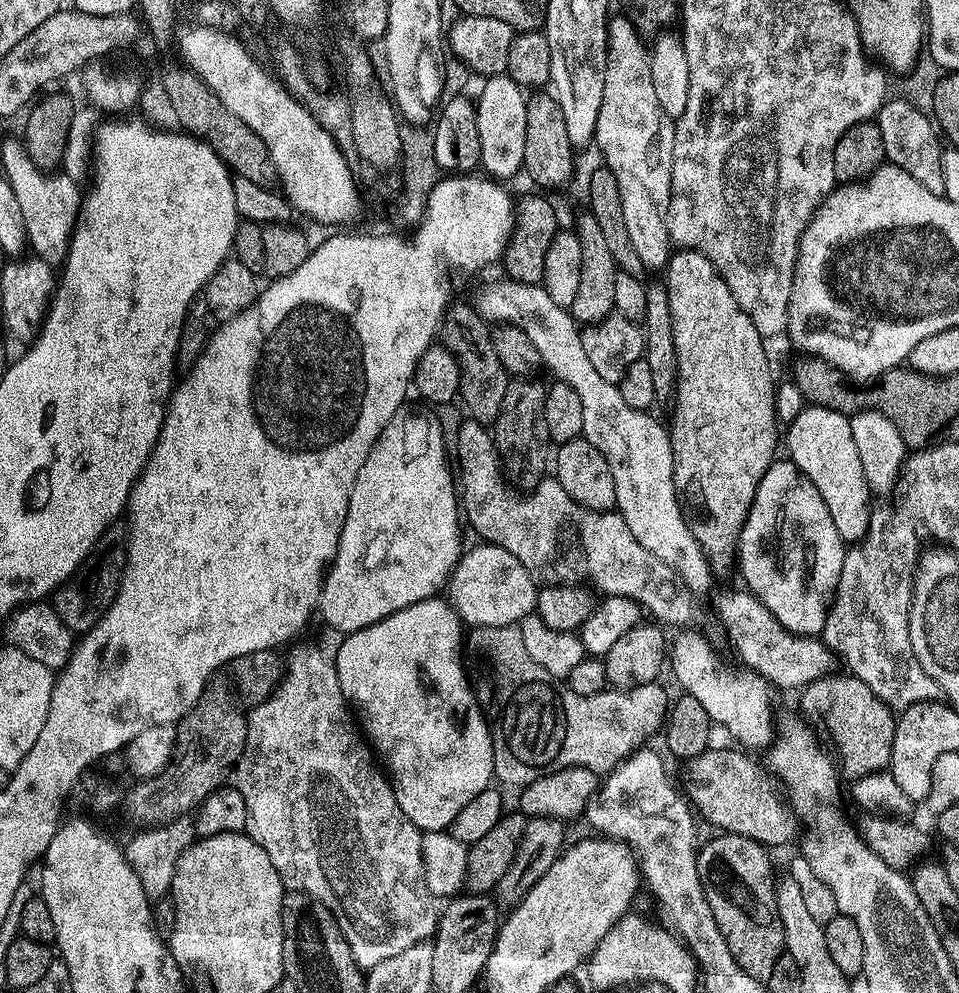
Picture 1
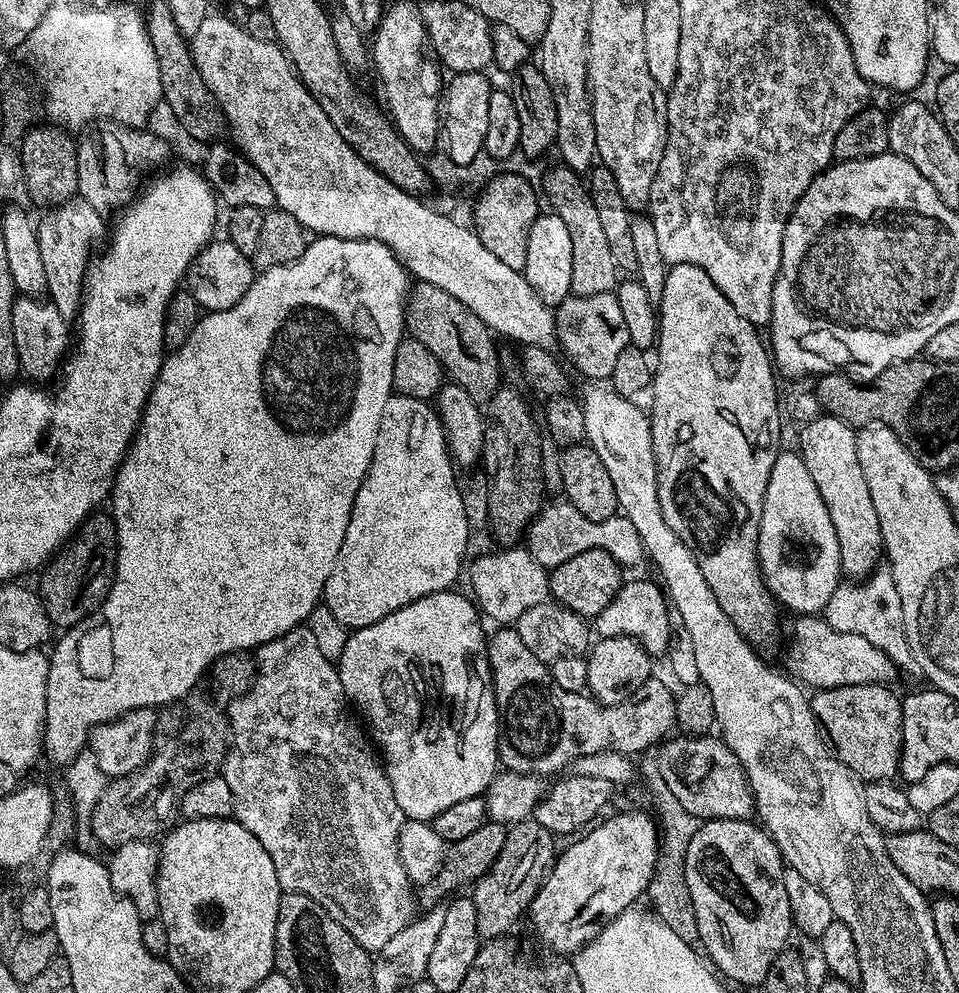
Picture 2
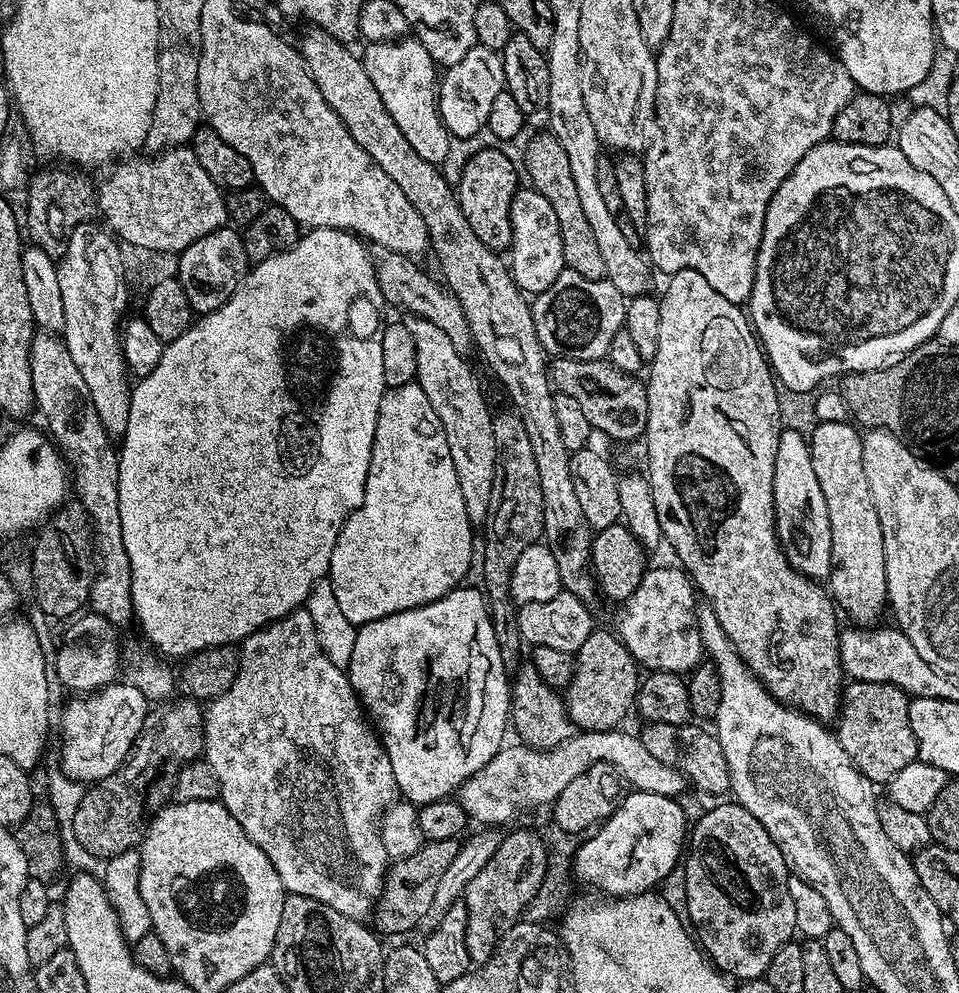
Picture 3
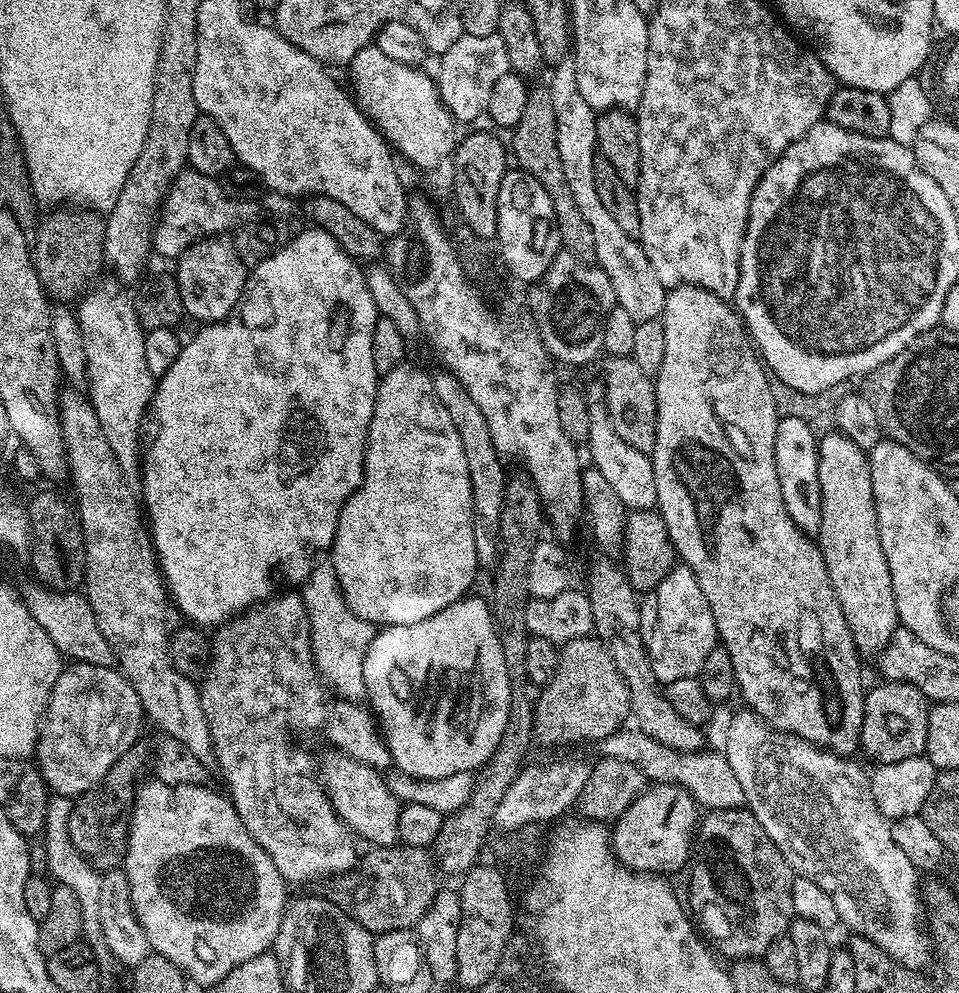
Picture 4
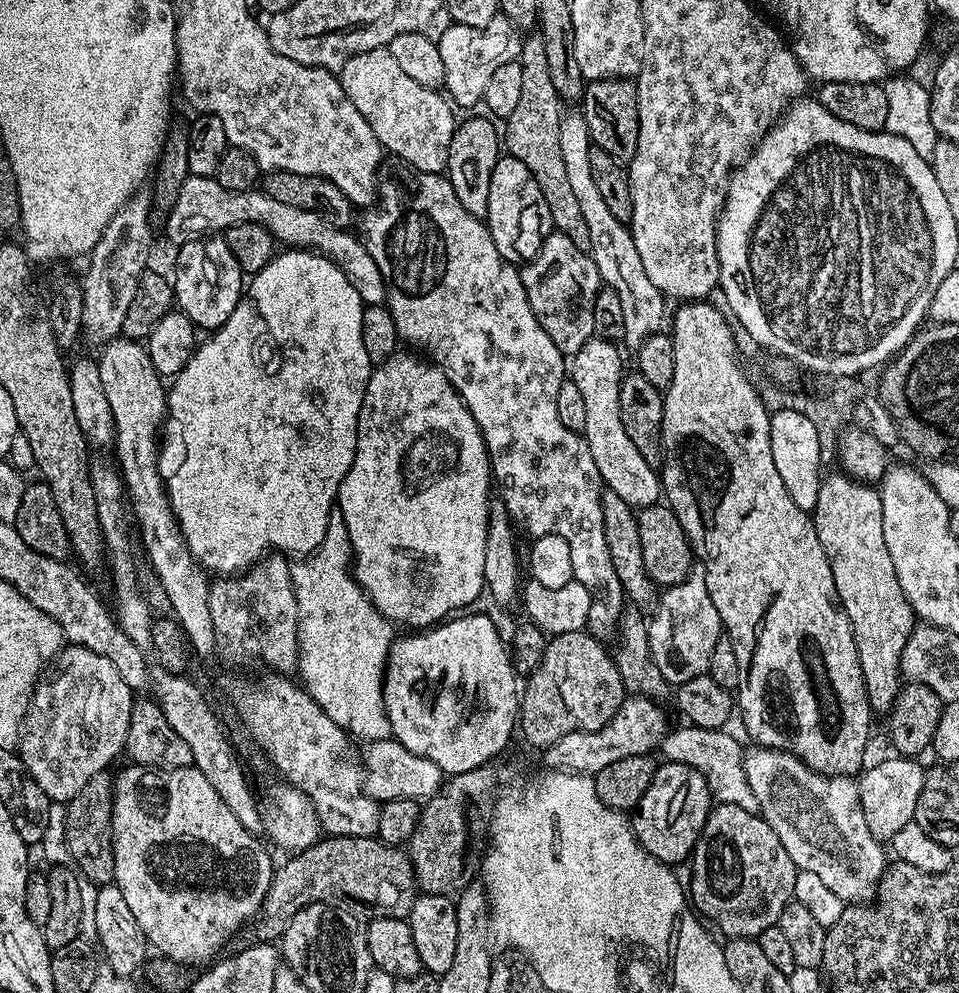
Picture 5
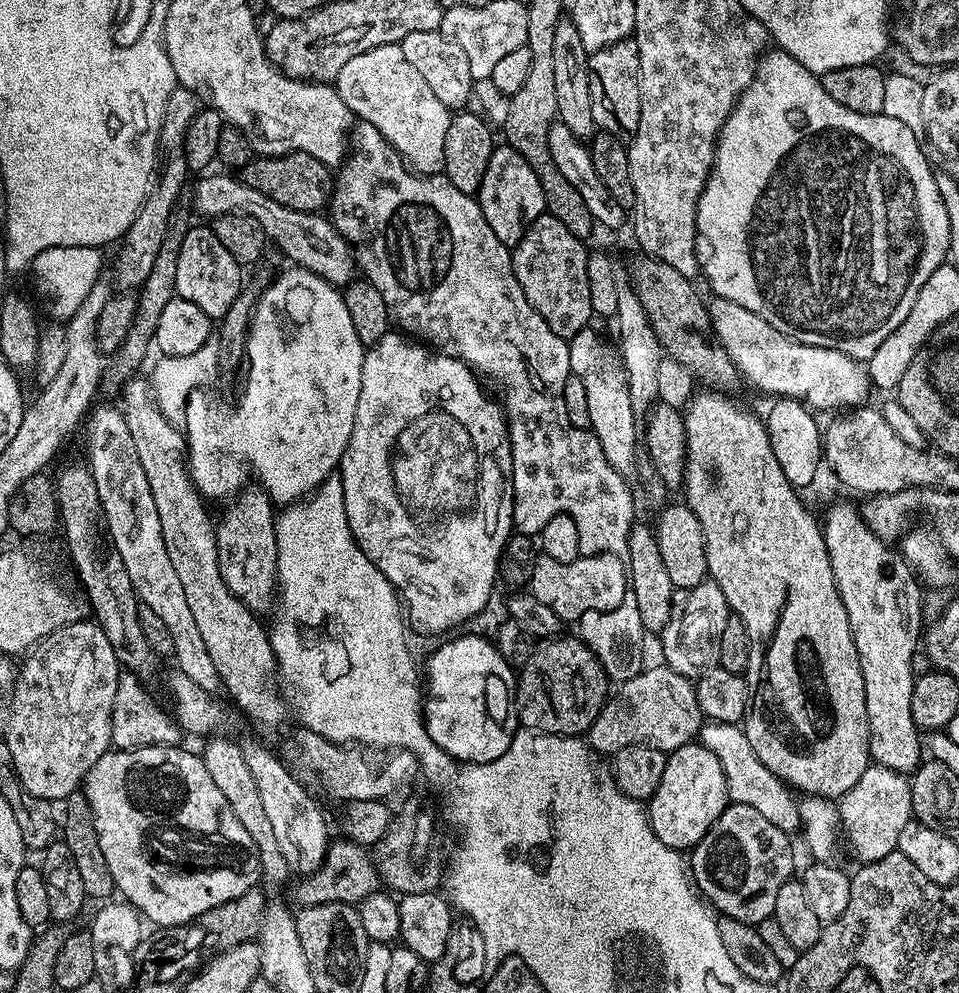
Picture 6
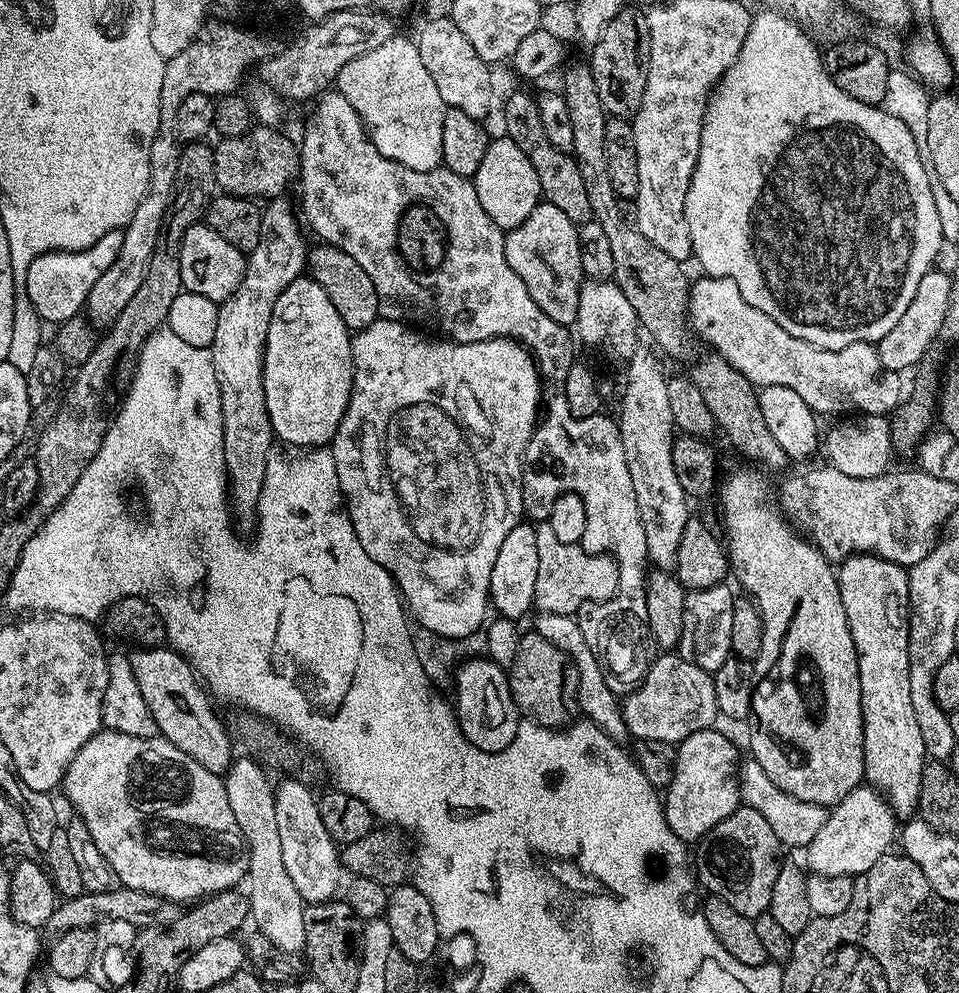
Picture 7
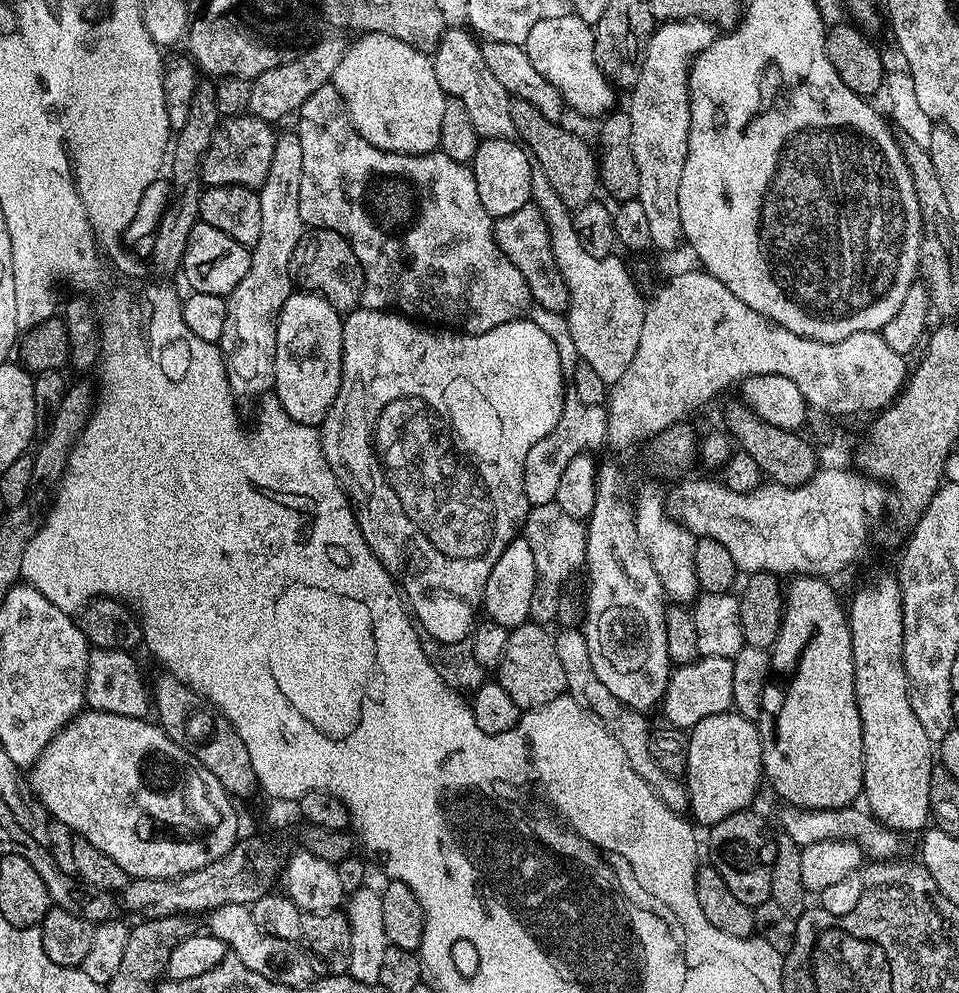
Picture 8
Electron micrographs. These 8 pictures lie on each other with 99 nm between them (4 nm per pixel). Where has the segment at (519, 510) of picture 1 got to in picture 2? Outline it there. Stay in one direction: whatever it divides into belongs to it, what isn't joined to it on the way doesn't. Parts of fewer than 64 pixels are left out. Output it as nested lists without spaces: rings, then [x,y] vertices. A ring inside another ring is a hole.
[[[556,499],[560,500],[554,501],[553,504],[545,503],[541,507],[540,513],[529,524],[526,533],[528,552],[545,570],[562,566],[562,562],[574,558],[574,554],[582,554],[591,548],[606,550],[616,559],[616,563],[625,569],[646,560],[644,543],[638,538],[638,530],[634,530],[634,522],[627,520],[623,514],[617,514],[602,522],[590,522],[590,518],[582,515],[567,499]]]

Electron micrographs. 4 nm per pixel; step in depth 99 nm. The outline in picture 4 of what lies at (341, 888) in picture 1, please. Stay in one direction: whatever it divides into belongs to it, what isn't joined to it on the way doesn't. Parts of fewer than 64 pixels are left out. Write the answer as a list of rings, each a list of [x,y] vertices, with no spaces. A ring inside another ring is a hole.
[[[284,590],[279,594],[272,596],[269,600],[263,600],[261,604],[255,604],[247,612],[232,617],[226,624],[219,625],[215,629],[216,636],[211,637],[212,641],[212,660],[208,664],[208,675],[203,677],[199,685],[200,701],[202,710],[206,714],[206,722],[210,726],[210,738],[212,739],[212,754],[214,757],[215,767],[220,767],[220,776],[224,779],[223,787],[226,789],[226,795],[231,800],[238,818],[246,826],[246,830],[270,854],[274,866],[278,866],[278,874],[289,885],[304,884],[307,880],[316,880],[319,876],[329,876],[335,878],[342,876],[346,872],[351,872],[357,867],[358,852],[356,856],[357,837],[348,829],[348,825],[340,821],[332,808],[332,803],[327,792],[322,787],[321,777],[318,775],[317,761],[312,761],[312,756],[300,744],[292,744],[292,732],[321,732],[326,739],[332,743],[333,749],[339,750],[343,755],[350,756],[354,760],[361,760],[366,766],[377,770],[391,769],[393,767],[392,755],[388,745],[384,743],[384,737],[378,727],[378,720],[367,707],[351,700],[342,700],[337,698],[330,691],[327,684],[320,678],[319,672],[316,671],[314,662],[315,651],[310,638],[310,622],[308,621],[308,607],[304,604],[303,595],[296,590]]]

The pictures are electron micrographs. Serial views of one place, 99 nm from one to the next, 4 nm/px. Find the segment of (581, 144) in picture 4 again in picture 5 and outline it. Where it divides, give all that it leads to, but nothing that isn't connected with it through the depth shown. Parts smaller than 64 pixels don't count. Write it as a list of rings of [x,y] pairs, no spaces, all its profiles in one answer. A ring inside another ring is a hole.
[[[565,111],[561,115],[558,126],[558,147],[562,149],[562,163],[566,166],[566,179],[570,181],[570,187],[578,198],[578,206],[582,209],[582,218],[586,218],[586,226],[590,230],[590,246],[587,251],[592,257],[594,266],[598,266],[601,281],[607,287],[614,289],[618,294],[618,302],[622,302],[622,322],[626,325],[623,343],[629,344],[629,349],[635,350],[642,342],[646,342],[646,338],[650,338],[650,334],[661,331],[665,327],[664,304],[666,304],[666,298],[660,293],[658,286],[654,286],[654,282],[650,282],[650,277],[647,276],[646,270],[642,266],[642,257],[638,254],[638,246],[634,246],[634,238],[629,225],[623,220],[614,218],[614,214],[610,214],[610,209],[606,207],[606,202],[602,202],[602,193],[598,191],[598,185],[594,182],[594,174],[590,170],[590,150],[593,146],[583,111]]]

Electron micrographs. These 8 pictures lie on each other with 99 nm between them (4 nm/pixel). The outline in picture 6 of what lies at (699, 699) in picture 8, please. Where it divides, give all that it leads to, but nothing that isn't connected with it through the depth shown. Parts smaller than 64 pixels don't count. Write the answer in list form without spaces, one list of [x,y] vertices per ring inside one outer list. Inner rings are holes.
[[[645,667],[634,678],[623,681],[620,688],[609,695],[604,709],[588,727],[586,743],[593,752],[615,754],[626,746],[654,746],[665,754],[678,750],[678,746],[693,743],[706,723],[704,712],[698,706],[695,683],[678,674],[673,668]]]

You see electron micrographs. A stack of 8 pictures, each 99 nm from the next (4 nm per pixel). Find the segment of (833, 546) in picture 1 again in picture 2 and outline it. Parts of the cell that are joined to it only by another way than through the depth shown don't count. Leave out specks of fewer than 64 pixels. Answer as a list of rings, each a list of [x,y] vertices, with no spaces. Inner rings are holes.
[[[781,451],[770,470],[770,482],[766,486],[762,502],[756,553],[760,573],[764,576],[764,585],[783,607],[785,604],[790,611],[796,612],[792,614],[823,613],[826,602],[830,602],[830,594],[834,594],[834,590],[842,582],[838,534],[834,534],[830,510],[826,510],[826,502],[822,502],[822,494],[818,494],[818,486],[814,486],[814,478],[810,478],[810,470],[806,470],[806,462],[802,462],[799,451]]]

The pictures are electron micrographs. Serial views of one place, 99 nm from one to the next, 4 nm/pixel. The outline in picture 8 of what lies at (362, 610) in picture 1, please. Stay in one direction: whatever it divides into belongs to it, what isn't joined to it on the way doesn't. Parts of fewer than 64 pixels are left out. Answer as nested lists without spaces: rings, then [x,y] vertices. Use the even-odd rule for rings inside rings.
[[[363,306],[347,313],[343,321],[342,382],[334,398],[334,406],[330,406],[319,429],[326,462],[340,481],[370,550],[402,589],[411,615],[424,616],[424,624],[428,624],[427,628],[432,628],[440,640],[460,640],[460,636],[464,636],[464,632],[472,632],[477,623],[476,611],[477,614],[481,611],[483,588],[494,562],[521,531],[524,517],[528,514],[530,505],[524,493],[526,454],[530,454],[530,446],[534,446],[534,442],[542,442],[542,438],[558,426],[564,413],[566,369],[560,361],[558,346],[554,346],[554,338],[550,338],[550,334],[530,318],[511,320],[485,332],[476,330],[471,334],[460,330],[437,330],[399,312],[380,312]]]

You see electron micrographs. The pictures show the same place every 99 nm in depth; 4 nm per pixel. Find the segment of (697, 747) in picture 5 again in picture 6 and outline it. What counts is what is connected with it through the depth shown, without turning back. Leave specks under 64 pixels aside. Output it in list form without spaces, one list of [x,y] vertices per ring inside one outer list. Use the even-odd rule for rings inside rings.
[[[705,723],[700,729],[698,740],[722,764],[722,774],[726,776],[728,799],[731,803],[754,806],[754,810],[758,810],[762,818],[774,822],[774,826],[778,826],[778,830],[783,832],[792,834],[800,828],[800,806],[797,799],[792,798],[793,793],[783,780],[766,770],[766,766],[762,766],[758,754],[754,754],[754,746],[750,746],[750,738],[746,738],[740,724]]]

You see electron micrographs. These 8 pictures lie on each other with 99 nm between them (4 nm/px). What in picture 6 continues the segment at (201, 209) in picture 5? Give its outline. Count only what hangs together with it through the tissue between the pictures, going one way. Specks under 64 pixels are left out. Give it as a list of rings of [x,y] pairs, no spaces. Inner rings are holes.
[[[204,174],[199,177],[200,180],[196,184],[196,193],[193,194],[192,200],[196,203],[196,208],[202,215],[207,218],[215,218],[224,216],[227,212],[230,214],[242,214],[254,218],[254,222],[258,222],[258,226],[262,226],[262,230],[268,236],[269,241],[284,256],[292,259],[291,263],[297,268],[305,268],[314,274],[318,274],[323,280],[329,280],[331,284],[337,286],[346,286],[350,284],[357,275],[358,265],[354,255],[352,245],[346,242],[346,238],[342,238],[342,234],[338,234],[338,230],[333,226],[331,219],[327,215],[318,212],[303,212],[302,210],[290,210],[290,206],[282,206],[282,202],[274,202],[274,198],[266,198],[266,194],[261,194],[258,190],[254,190],[250,186],[244,184],[243,179],[234,177],[232,174],[224,174],[228,176],[208,176],[212,174]]]

